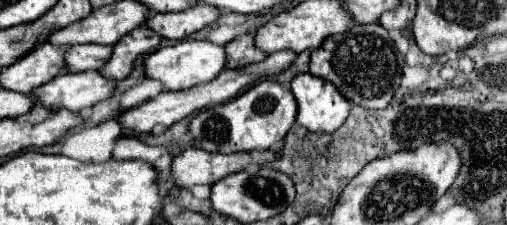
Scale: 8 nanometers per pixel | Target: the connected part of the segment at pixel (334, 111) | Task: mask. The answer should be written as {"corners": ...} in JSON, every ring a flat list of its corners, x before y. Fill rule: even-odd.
{"corners":[[310,73,292,79,292,93,298,101,296,123,312,133,336,131,350,113,350,101,330,81]]}

